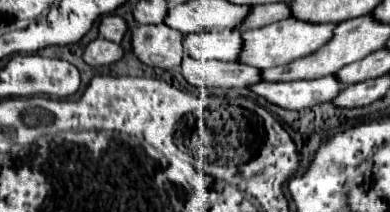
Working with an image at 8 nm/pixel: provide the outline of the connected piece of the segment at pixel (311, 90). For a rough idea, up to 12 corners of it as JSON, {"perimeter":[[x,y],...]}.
{"perimeter":[[330,75],[312,81],[250,85],[282,109],[332,101],[342,87]]}

